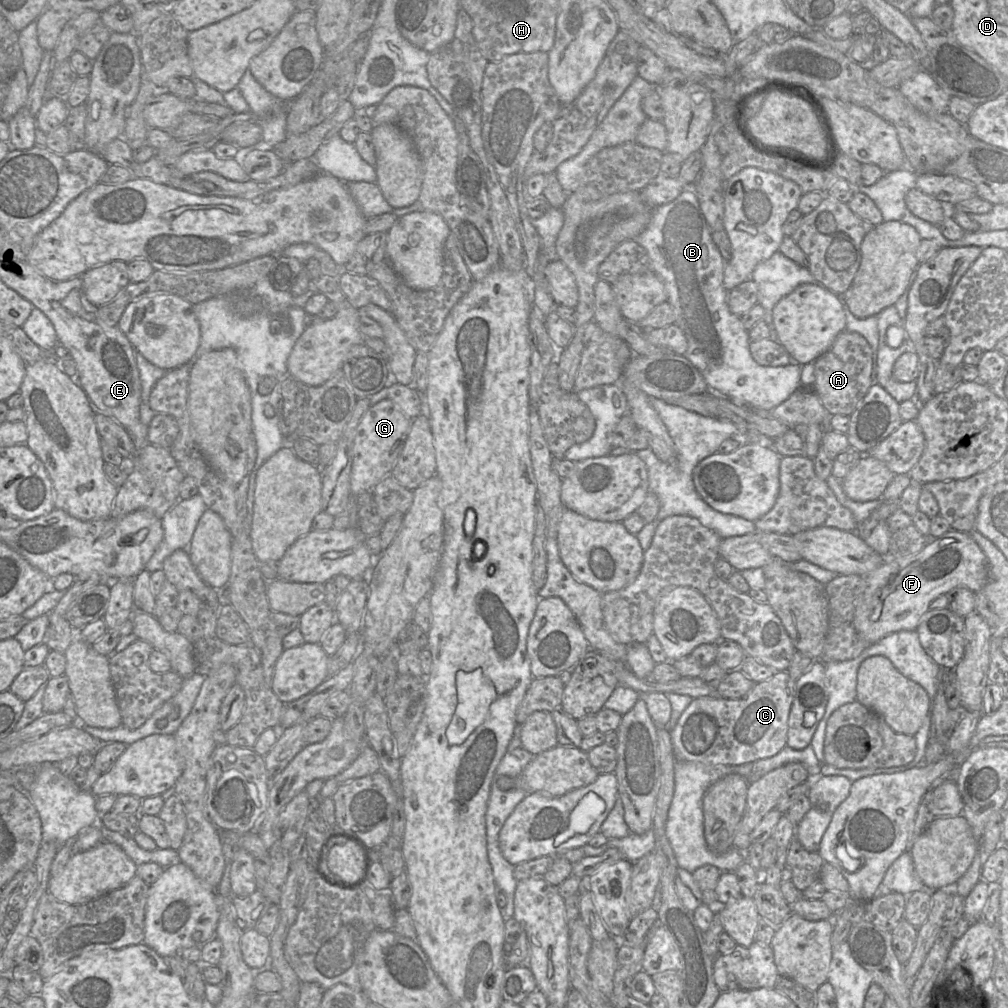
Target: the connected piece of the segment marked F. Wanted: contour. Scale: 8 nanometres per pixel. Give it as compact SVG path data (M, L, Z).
M950 529L948 532L946 532L939 538L929 538L929 543L919 553L902 558L885 559L885 562L882 565L880 565L878 568L876 568L875 570L873 570L872 572L870 572L865 576L865 583L866 583L865 590L855 601L855 610L853 618L854 628L859 635L861 635L871 644L877 643L883 637L894 632L899 632L903 630L907 631L916 630L922 616L928 610L930 610L929 608L930 603L937 597L943 594L947 594L949 591L951 591L956 587L965 587L974 593L982 591L983 587L987 583L987 580L988 580L988 560L984 552L981 550L978 544L972 539L969 533Z

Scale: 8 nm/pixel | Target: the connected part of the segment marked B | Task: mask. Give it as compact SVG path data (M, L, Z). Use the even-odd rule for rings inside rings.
M684 190L672 202L652 208L649 224L634 240L647 250L652 272L664 283L667 301L676 314L675 324L682 329L687 338L688 347L684 357L699 370L708 389L730 399L738 406L769 411L801 387L802 365L791 362L786 366L767 367L757 364L752 358L748 331L743 326L741 316L733 314L728 306L729 291L723 283L727 262L712 239L711 229L695 193Z

